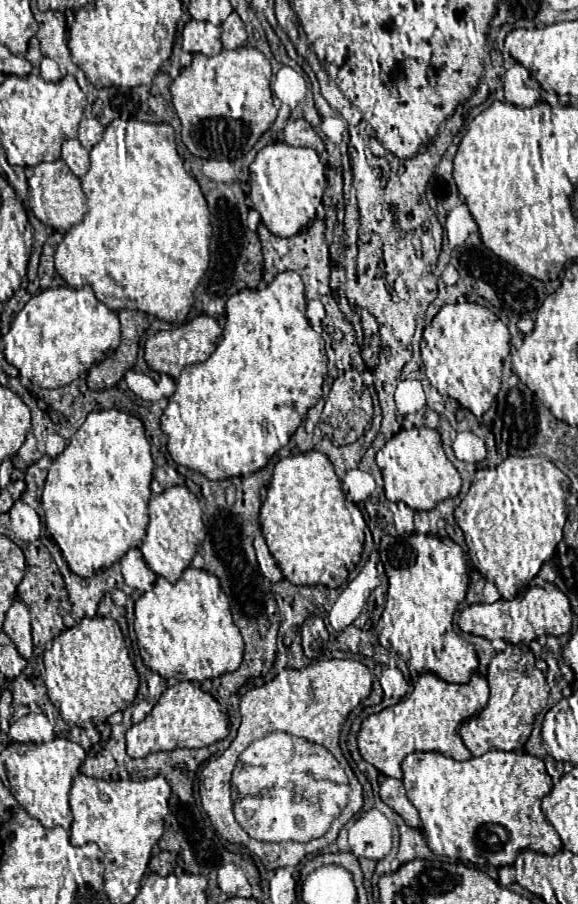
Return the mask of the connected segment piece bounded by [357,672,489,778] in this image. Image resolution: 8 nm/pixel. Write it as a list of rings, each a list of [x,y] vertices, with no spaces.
[[[431,672],[421,674],[407,700],[363,720],[357,736],[359,752],[369,764],[391,778],[401,778],[401,762],[413,752],[441,752],[453,760],[469,760],[471,754],[457,730],[467,718],[477,716],[487,700],[489,686],[479,674],[473,674],[469,684],[449,684]]]

